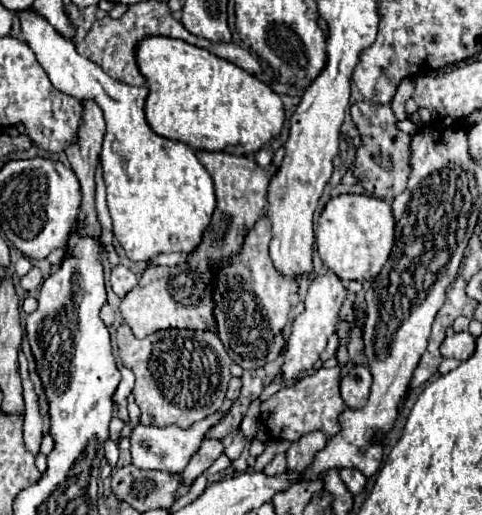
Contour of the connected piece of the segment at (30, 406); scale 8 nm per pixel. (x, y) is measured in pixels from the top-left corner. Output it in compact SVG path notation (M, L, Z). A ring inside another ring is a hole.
M22 350L18 354L20 377L23 379L23 397L25 397L25 421L23 421L23 437L25 437L25 447L31 455L37 457L41 437L43 437L43 421L39 415L39 405L37 405L37 395L33 391L29 373L27 373L27 359Z

